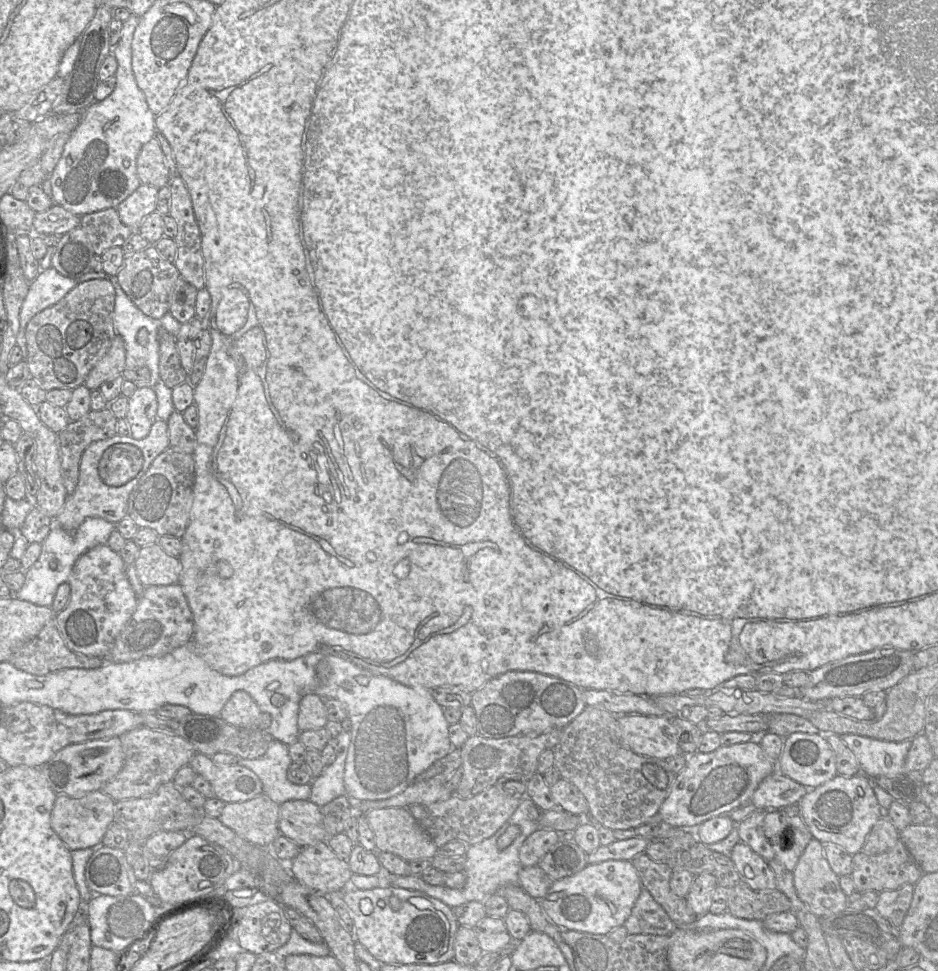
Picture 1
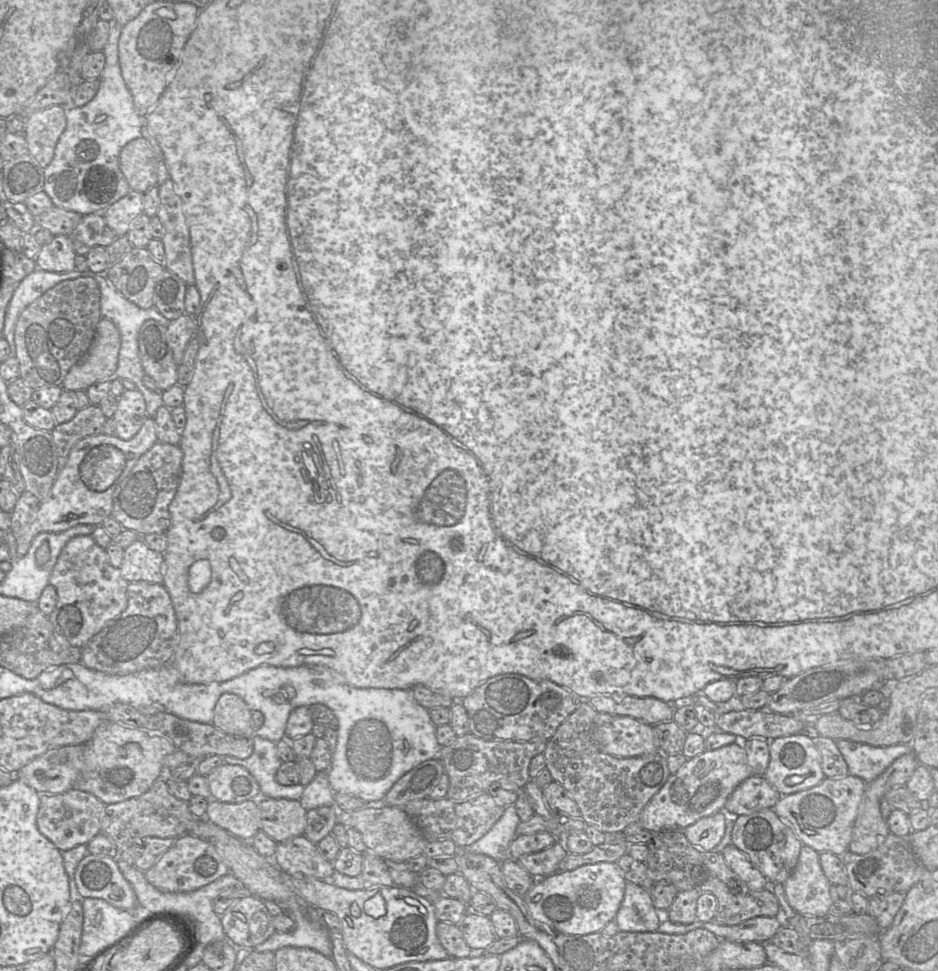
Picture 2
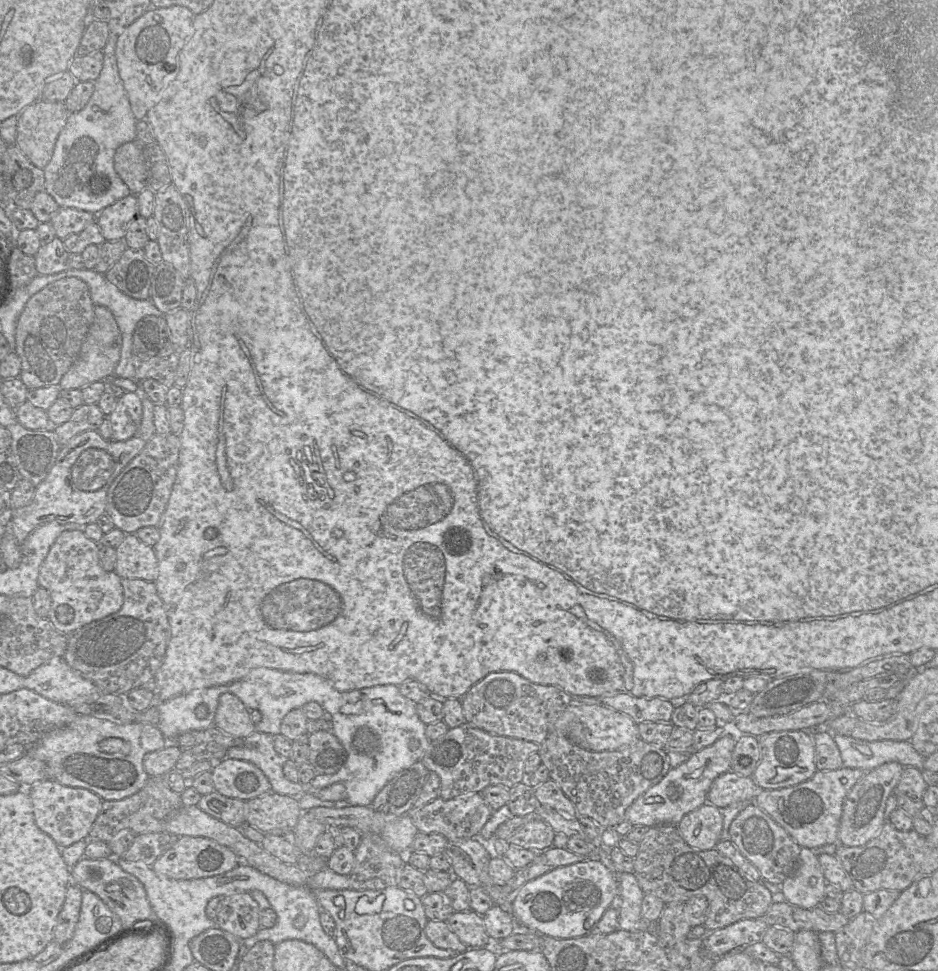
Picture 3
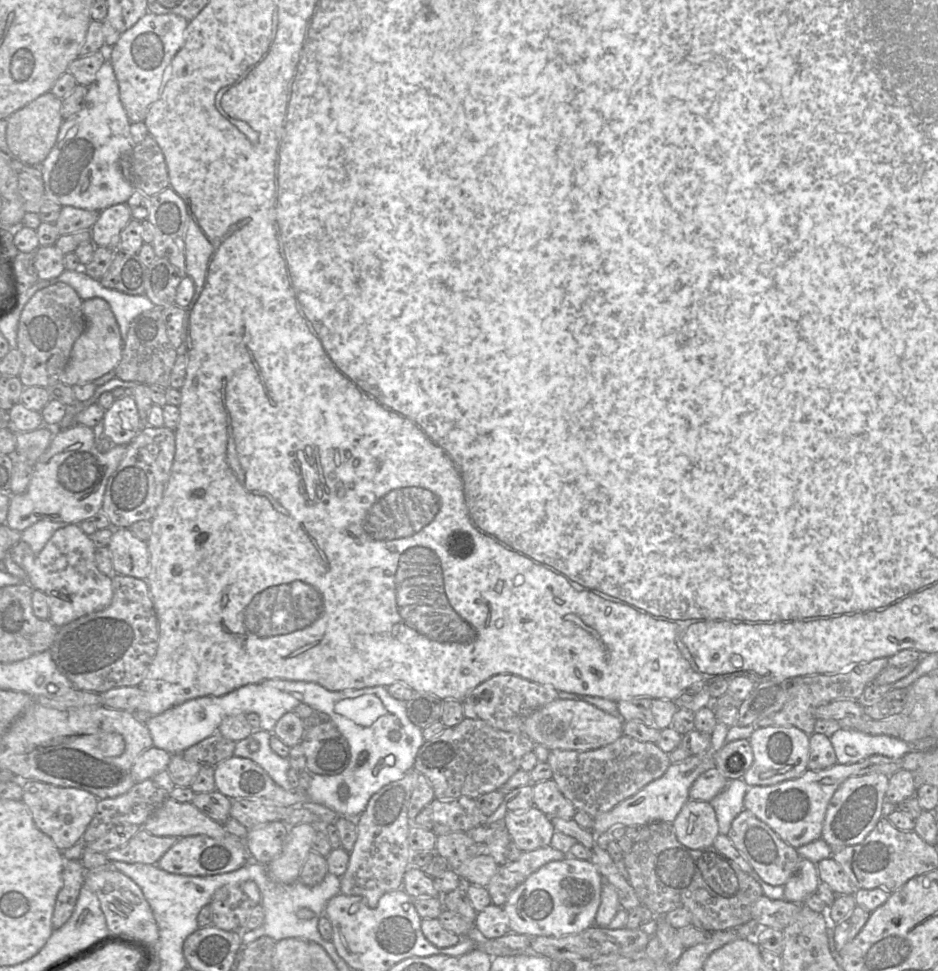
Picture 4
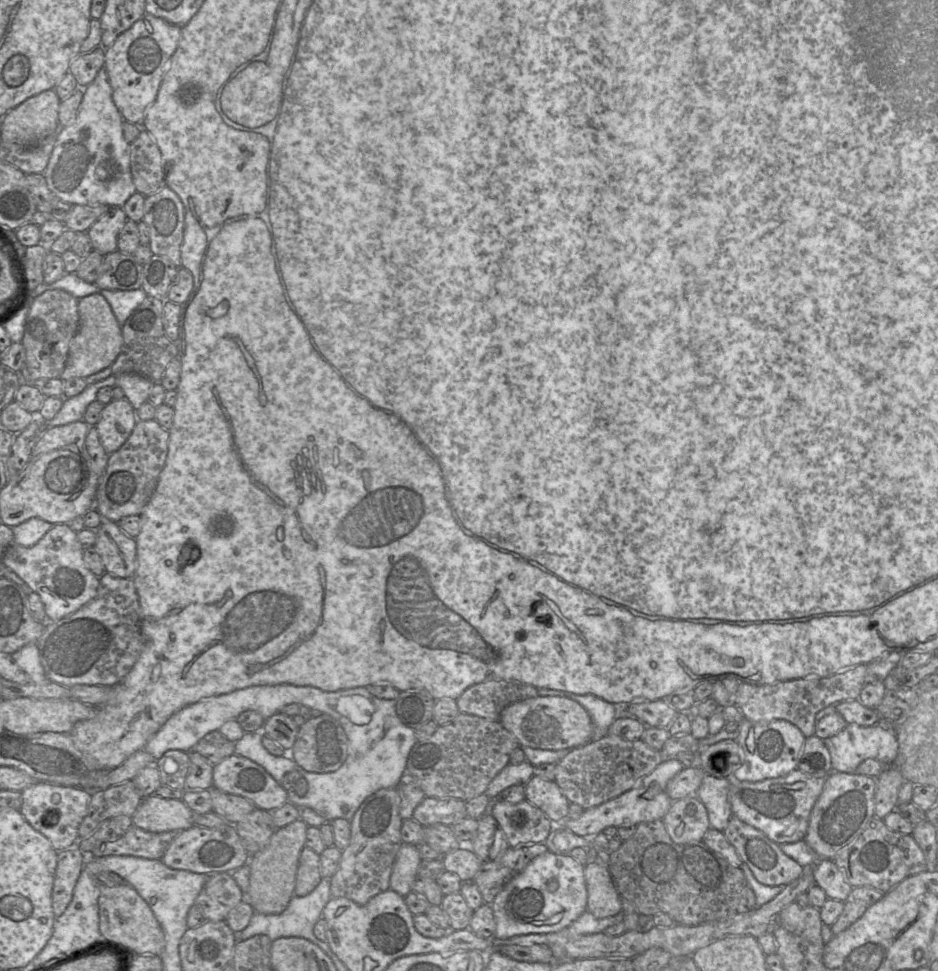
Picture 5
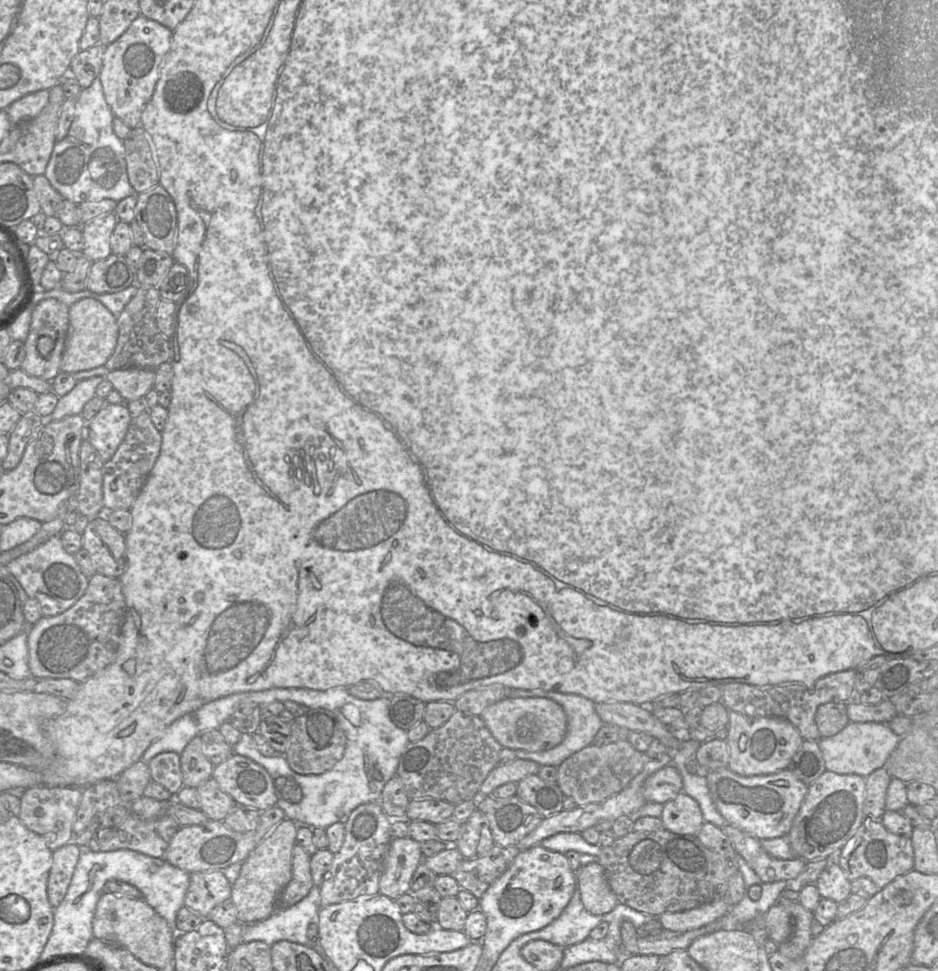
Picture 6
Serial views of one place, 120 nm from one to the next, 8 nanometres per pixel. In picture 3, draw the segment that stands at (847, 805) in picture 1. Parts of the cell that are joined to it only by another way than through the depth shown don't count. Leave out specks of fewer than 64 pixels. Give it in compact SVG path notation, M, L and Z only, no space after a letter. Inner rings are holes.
M841 767L836 770L818 771L807 781L776 790L762 790L754 803L772 817L801 847L818 849L838 843L838 832L843 804L851 788L866 771Z

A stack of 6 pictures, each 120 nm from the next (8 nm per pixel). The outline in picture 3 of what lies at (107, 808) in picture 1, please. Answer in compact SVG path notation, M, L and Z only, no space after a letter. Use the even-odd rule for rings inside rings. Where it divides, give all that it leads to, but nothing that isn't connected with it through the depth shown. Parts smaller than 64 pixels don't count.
M51 779L24 788L32 801L36 825L49 835L60 849L88 839L103 802L98 795L84 788L64 786Z

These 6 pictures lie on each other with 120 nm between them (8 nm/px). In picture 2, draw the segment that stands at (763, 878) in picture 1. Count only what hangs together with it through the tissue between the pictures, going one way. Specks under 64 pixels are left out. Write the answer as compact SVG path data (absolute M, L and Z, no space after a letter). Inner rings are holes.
M734 844L722 851L727 865L747 884L751 890L763 890L769 884L750 858Z

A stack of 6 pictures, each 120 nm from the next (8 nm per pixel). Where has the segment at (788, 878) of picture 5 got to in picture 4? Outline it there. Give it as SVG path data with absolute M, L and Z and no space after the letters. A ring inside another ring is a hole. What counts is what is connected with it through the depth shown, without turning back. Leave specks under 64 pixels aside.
M744 809L732 822L727 837L751 865L756 874L767 884L784 886L800 868L802 859L797 850L783 841L766 823Z

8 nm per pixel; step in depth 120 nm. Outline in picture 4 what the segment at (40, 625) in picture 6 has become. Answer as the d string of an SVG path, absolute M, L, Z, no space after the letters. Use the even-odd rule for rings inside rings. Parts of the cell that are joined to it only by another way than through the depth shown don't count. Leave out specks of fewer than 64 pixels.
M119 574L111 579L113 598L110 605L58 627L49 649L56 667L75 688L98 694L117 687L139 686L149 671L159 643L159 623L147 581Z

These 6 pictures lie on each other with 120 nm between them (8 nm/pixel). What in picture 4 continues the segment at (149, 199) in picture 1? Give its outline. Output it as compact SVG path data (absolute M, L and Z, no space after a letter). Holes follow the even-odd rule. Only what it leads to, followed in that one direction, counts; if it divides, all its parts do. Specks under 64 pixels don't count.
M127 203L115 204L102 210L90 229L91 241L95 246L118 249L121 232L131 219Z

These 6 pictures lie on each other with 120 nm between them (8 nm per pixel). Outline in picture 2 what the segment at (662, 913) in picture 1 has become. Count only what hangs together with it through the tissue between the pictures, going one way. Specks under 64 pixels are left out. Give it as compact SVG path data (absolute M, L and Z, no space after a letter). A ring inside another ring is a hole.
M627 881L623 901L615 916L619 931L656 932L662 919L663 914L654 907L649 891L633 882Z

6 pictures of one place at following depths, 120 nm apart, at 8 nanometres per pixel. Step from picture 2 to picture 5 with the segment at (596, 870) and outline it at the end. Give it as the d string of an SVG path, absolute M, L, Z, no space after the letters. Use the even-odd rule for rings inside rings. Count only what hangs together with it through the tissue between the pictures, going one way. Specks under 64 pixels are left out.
M547 851L531 860L495 897L491 904L496 921L493 939L499 941L518 935L558 932L568 927L587 910L587 900L584 865L569 855L556 855Z

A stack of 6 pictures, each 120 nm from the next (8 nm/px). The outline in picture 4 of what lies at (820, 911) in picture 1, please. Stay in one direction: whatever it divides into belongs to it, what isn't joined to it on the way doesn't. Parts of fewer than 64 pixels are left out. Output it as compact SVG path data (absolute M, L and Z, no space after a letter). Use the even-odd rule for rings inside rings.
M800 859L800 868L783 886L784 899L794 904L804 904L812 894L816 894L820 878L817 864L808 859Z

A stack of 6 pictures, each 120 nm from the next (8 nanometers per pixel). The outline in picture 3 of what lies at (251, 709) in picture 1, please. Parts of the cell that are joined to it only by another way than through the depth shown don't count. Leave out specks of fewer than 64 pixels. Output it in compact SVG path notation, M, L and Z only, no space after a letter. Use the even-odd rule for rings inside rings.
M225 693L219 698L214 725L236 738L247 738L255 731L249 708L231 693Z

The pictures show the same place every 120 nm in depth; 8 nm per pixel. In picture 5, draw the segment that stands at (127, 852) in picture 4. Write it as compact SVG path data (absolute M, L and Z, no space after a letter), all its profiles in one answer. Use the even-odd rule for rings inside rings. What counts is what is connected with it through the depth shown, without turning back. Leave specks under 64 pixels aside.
M132 825L119 839L96 845L91 854L94 857L134 856L149 860L160 860L180 832L173 830L153 833Z

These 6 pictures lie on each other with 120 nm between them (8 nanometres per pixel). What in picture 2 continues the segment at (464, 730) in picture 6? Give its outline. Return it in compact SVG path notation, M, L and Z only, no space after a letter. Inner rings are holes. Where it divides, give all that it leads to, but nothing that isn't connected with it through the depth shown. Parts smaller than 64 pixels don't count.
M471 733L457 737L452 743L442 746L438 752L445 767L445 773L449 777L447 798L454 801L463 801L487 791L489 786L499 780L507 780L519 788L524 788L530 781L529 766L532 758L545 751L548 740L485 740Z

